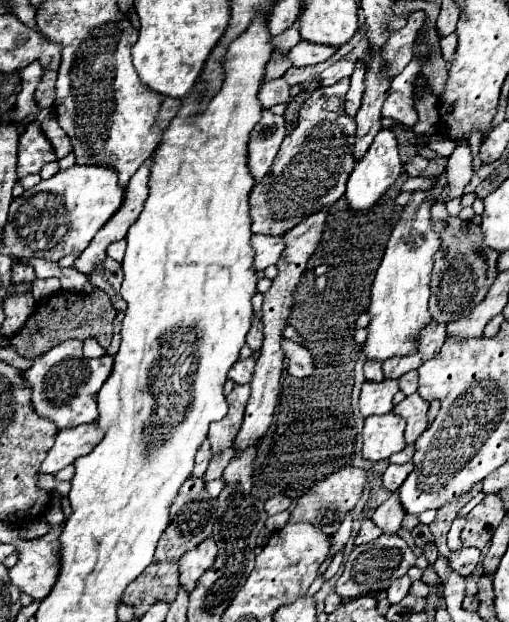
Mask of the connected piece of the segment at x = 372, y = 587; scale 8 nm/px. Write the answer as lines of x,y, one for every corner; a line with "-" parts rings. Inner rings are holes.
380,535
376,541
354,547
344,563
344,571
340,573
336,581
336,593
342,599
356,599
360,595
378,595
380,591
386,591
386,587
406,575
406,571
414,565
416,557
408,543
400,535

